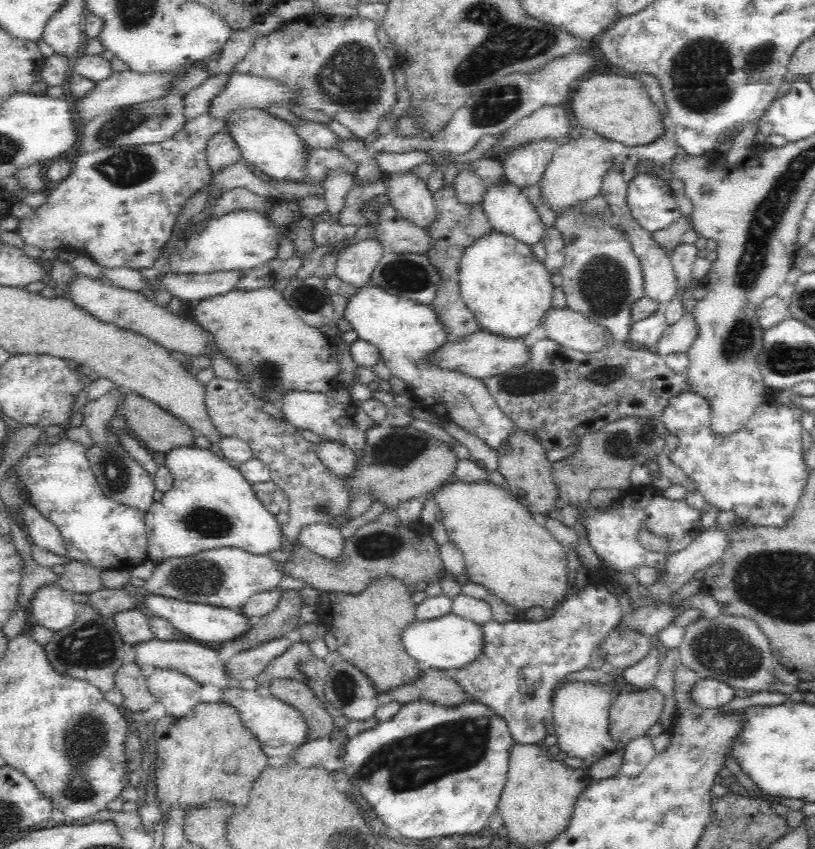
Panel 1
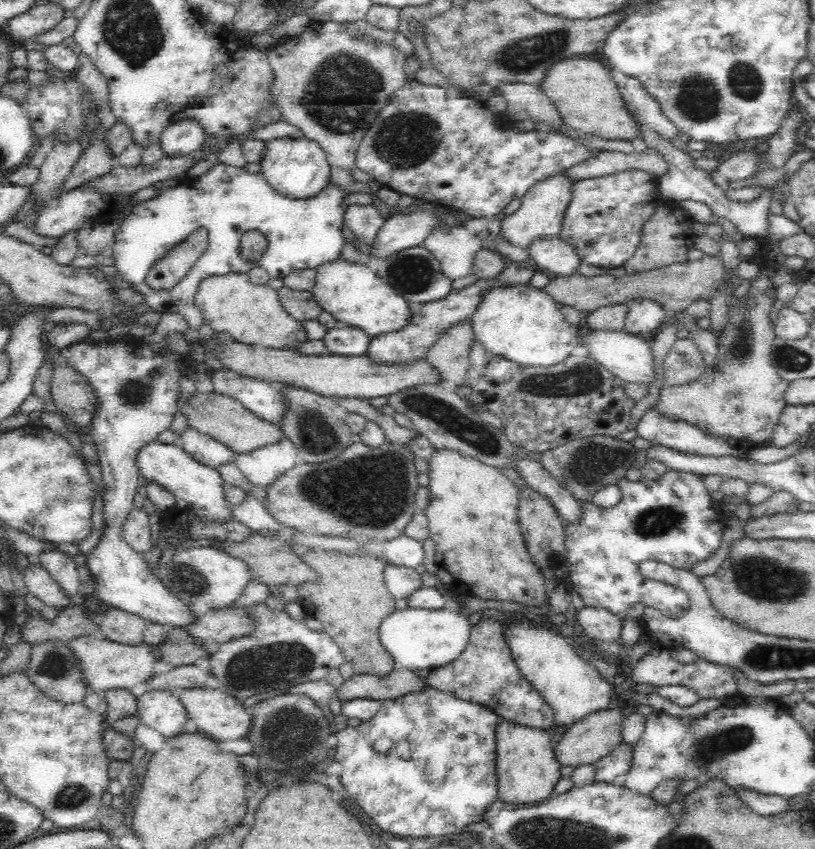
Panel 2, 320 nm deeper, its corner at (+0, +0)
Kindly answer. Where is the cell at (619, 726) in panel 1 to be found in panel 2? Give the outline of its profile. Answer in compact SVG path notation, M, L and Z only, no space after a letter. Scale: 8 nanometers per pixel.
M620 706L615 709L598 710L584 716L582 720L569 726L561 739L553 743L554 755L560 766L577 768L584 764L592 764L610 754L618 744L622 743L622 720L623 715Z

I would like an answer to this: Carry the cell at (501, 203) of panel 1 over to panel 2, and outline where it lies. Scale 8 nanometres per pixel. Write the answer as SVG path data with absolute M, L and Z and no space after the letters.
M557 235L535 240L528 250L530 262L537 270L547 273L551 278L572 276L578 273L582 263L574 247Z

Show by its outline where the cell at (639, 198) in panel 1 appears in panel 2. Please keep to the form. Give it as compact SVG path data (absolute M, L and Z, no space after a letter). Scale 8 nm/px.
M635 168L574 181L558 236L574 247L581 262L607 269L622 266L634 256L640 242L640 230L658 206L660 198L654 182L654 177Z

